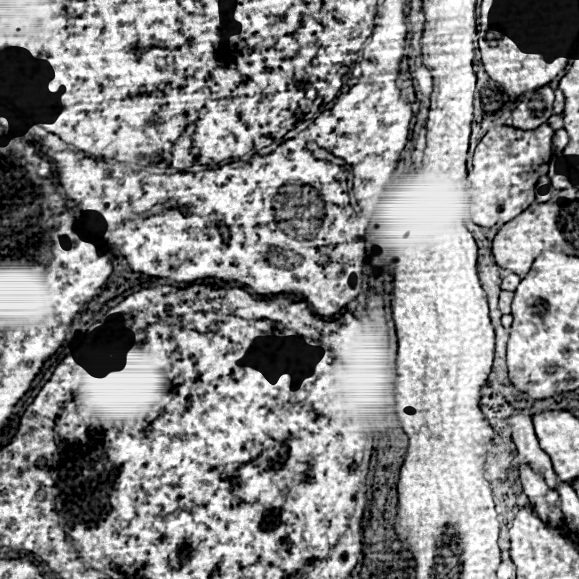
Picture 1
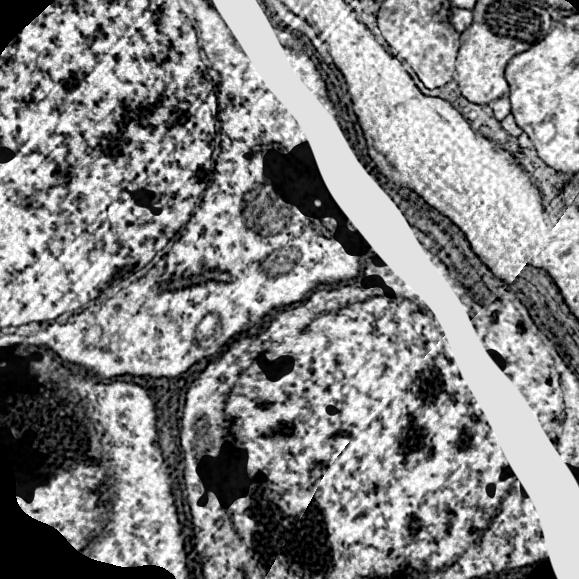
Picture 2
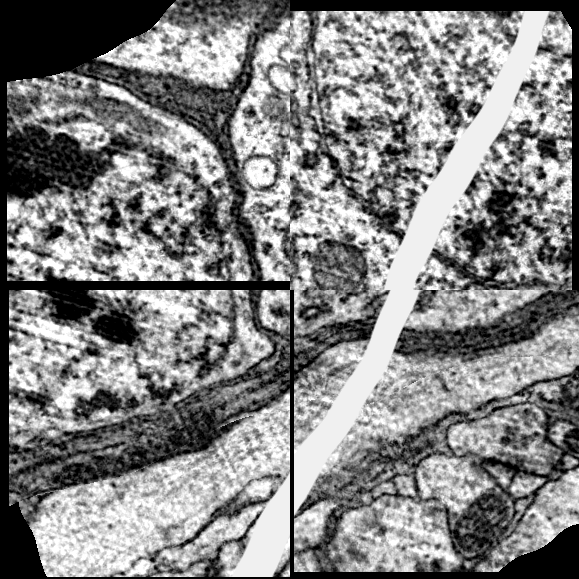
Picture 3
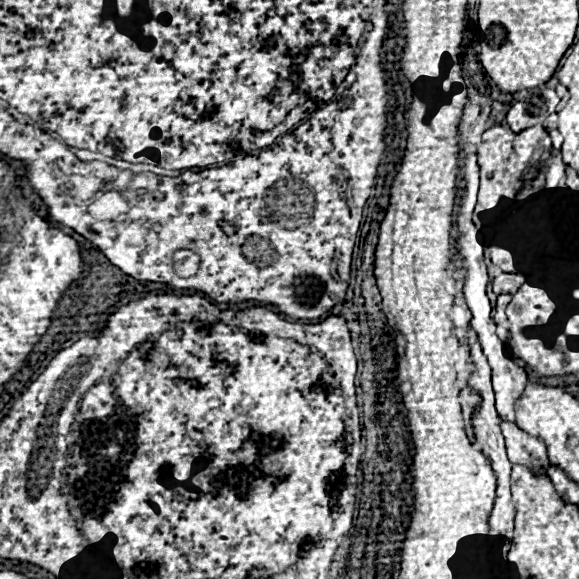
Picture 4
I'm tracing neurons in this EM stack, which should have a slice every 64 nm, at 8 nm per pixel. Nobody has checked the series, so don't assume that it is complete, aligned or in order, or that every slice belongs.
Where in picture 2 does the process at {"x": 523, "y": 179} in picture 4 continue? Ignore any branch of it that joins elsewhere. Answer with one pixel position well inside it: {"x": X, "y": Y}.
{"x": 414, "y": 22}

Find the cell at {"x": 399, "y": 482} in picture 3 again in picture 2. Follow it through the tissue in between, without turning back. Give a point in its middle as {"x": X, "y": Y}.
{"x": 502, "y": 108}

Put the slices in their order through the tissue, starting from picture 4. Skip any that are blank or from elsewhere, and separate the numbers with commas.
4, 3, 2, 1

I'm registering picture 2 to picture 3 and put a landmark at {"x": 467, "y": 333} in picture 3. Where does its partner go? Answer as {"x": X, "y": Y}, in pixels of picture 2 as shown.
{"x": 319, "y": 85}

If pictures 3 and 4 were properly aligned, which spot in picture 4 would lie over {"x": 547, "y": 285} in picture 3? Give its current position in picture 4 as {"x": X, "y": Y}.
{"x": 366, "y": 37}

